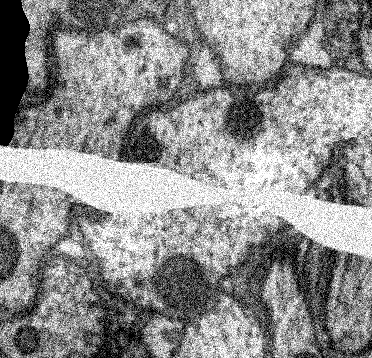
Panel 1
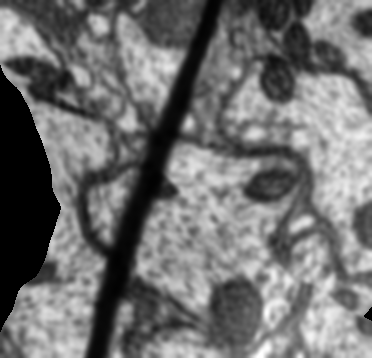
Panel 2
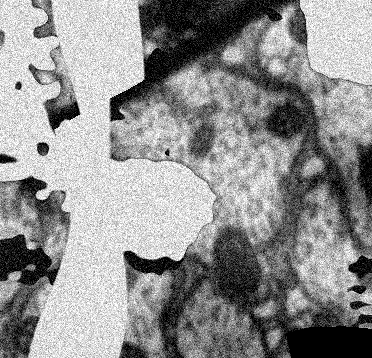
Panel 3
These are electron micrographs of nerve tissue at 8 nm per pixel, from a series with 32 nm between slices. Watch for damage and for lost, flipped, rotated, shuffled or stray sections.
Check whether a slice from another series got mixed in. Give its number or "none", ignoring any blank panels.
none

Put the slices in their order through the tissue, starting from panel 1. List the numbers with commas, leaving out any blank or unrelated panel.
1, 3, 2

